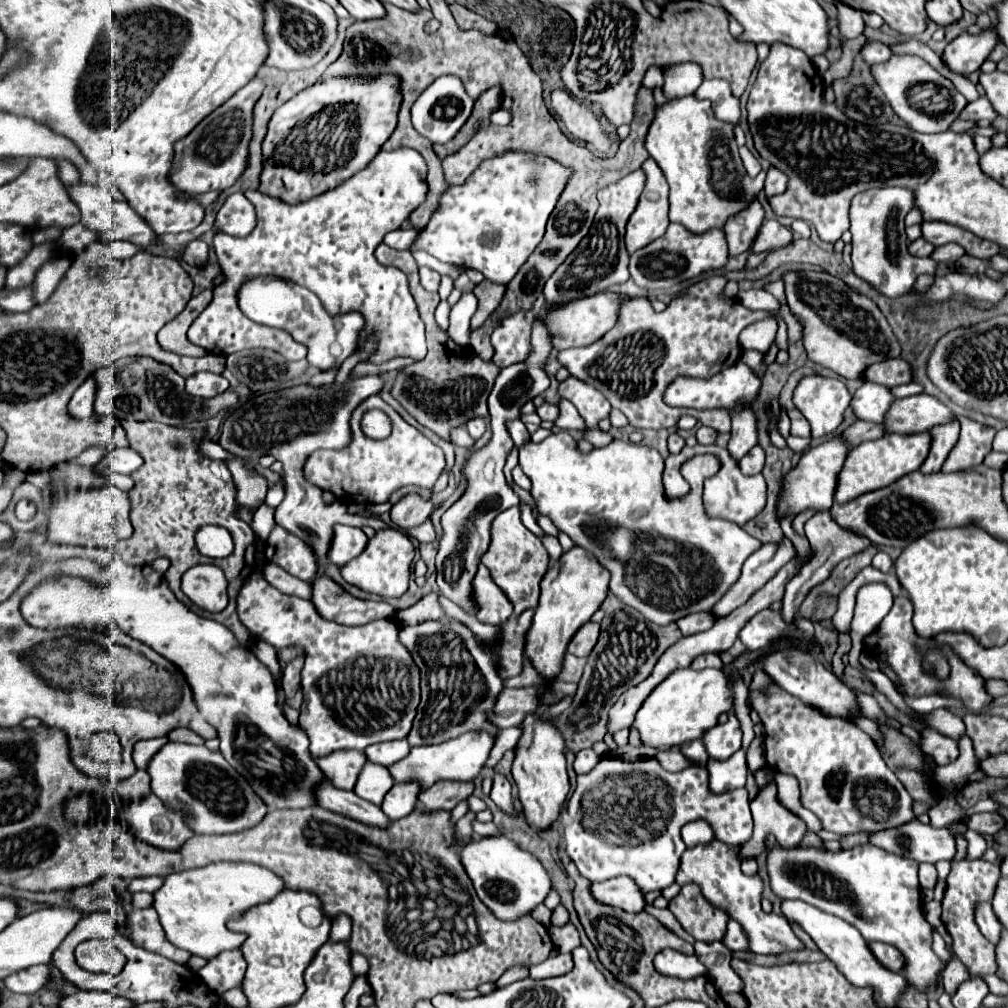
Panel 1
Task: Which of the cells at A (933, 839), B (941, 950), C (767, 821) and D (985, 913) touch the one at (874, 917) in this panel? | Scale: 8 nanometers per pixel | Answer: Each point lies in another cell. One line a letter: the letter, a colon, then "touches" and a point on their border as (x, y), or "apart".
A: touches (894, 853)
B: touches (933, 949)
C: touches (787, 847)
D: apart

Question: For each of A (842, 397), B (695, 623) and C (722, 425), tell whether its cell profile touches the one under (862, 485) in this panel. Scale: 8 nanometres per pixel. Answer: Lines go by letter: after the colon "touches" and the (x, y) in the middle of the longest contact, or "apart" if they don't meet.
A: apart
B: apart
C: apart

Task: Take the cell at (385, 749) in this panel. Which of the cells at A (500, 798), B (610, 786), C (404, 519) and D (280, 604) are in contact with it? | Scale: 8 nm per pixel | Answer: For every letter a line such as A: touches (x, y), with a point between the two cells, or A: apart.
A: apart
B: apart
C: apart
D: touches (384, 742)

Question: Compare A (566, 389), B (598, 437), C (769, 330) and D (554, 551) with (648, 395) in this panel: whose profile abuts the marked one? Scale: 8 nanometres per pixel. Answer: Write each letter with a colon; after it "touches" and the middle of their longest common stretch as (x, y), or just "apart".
A: touches (594, 387)
B: apart
C: touches (748, 325)
D: apart

